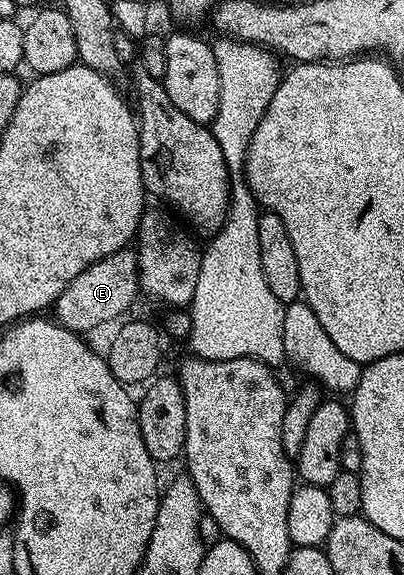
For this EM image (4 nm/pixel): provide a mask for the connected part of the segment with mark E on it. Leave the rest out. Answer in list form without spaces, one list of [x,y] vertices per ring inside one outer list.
[[[123,249],[88,265],[76,281],[60,293],[54,303],[52,315],[61,327],[70,331],[87,333],[110,323],[113,319],[121,320],[126,310],[134,303],[134,298],[139,298],[140,284],[138,282],[138,257],[133,250]]]

